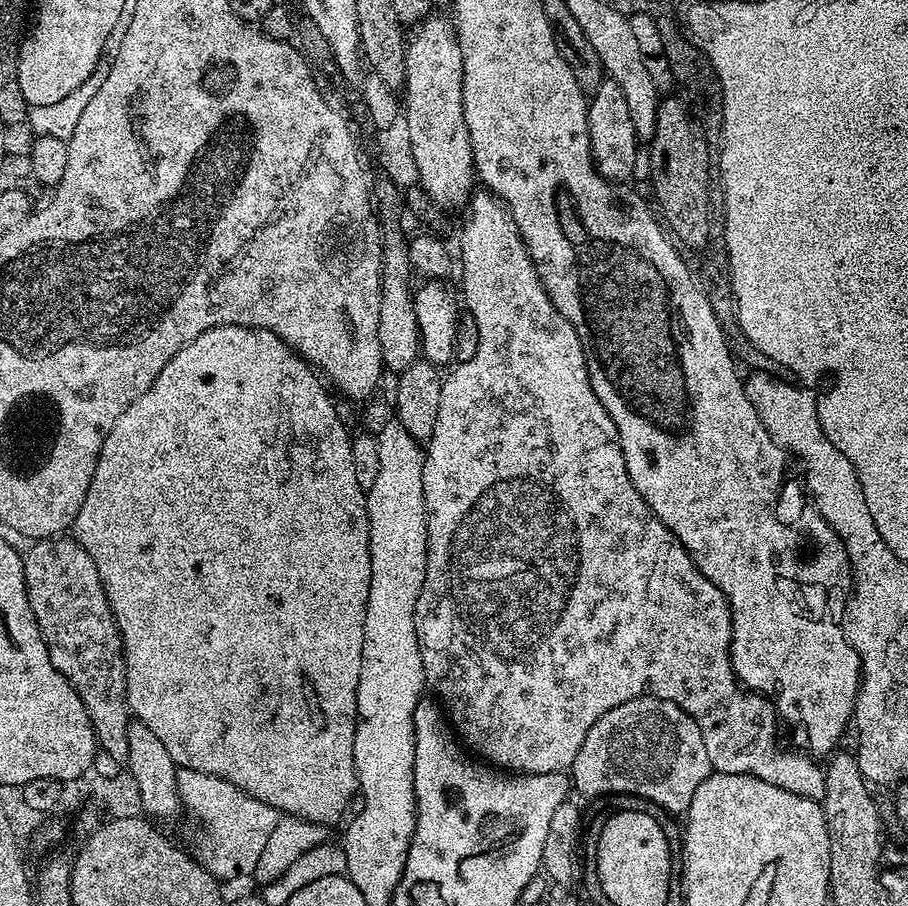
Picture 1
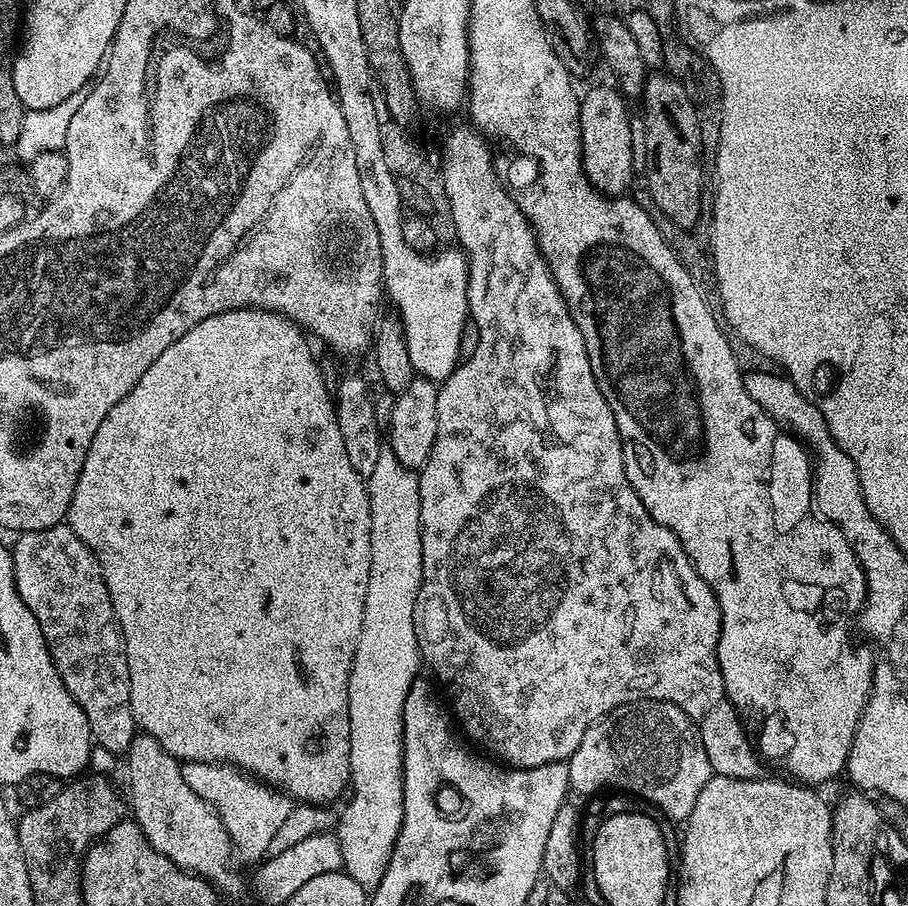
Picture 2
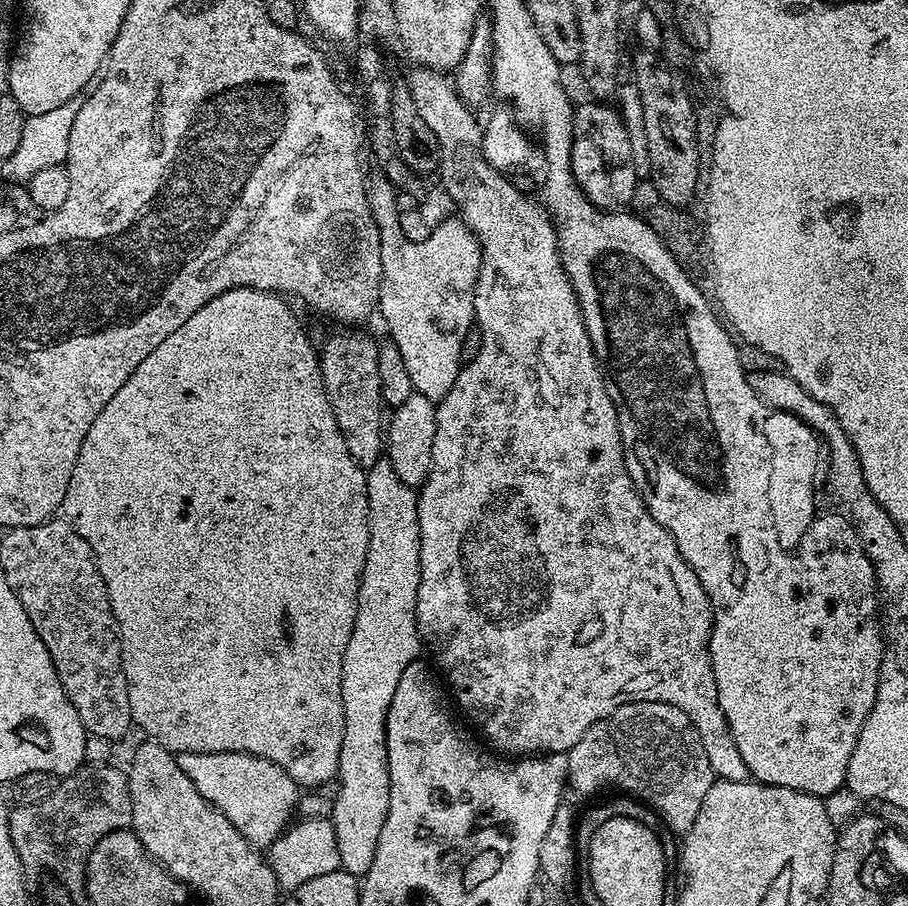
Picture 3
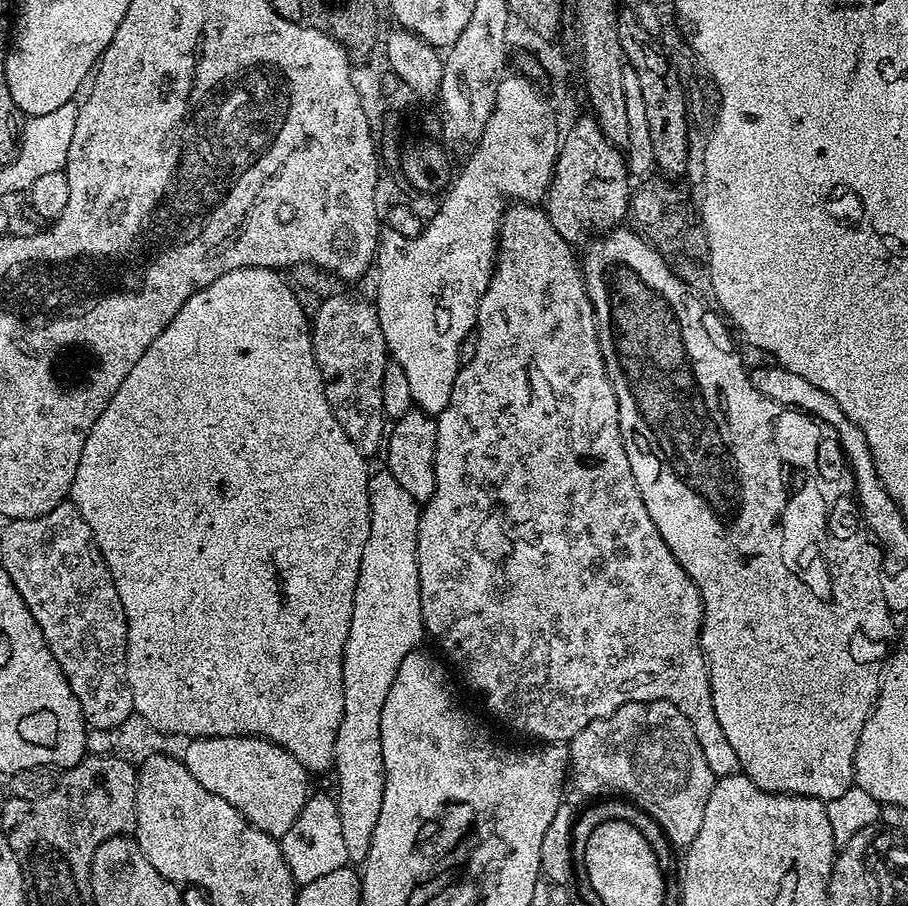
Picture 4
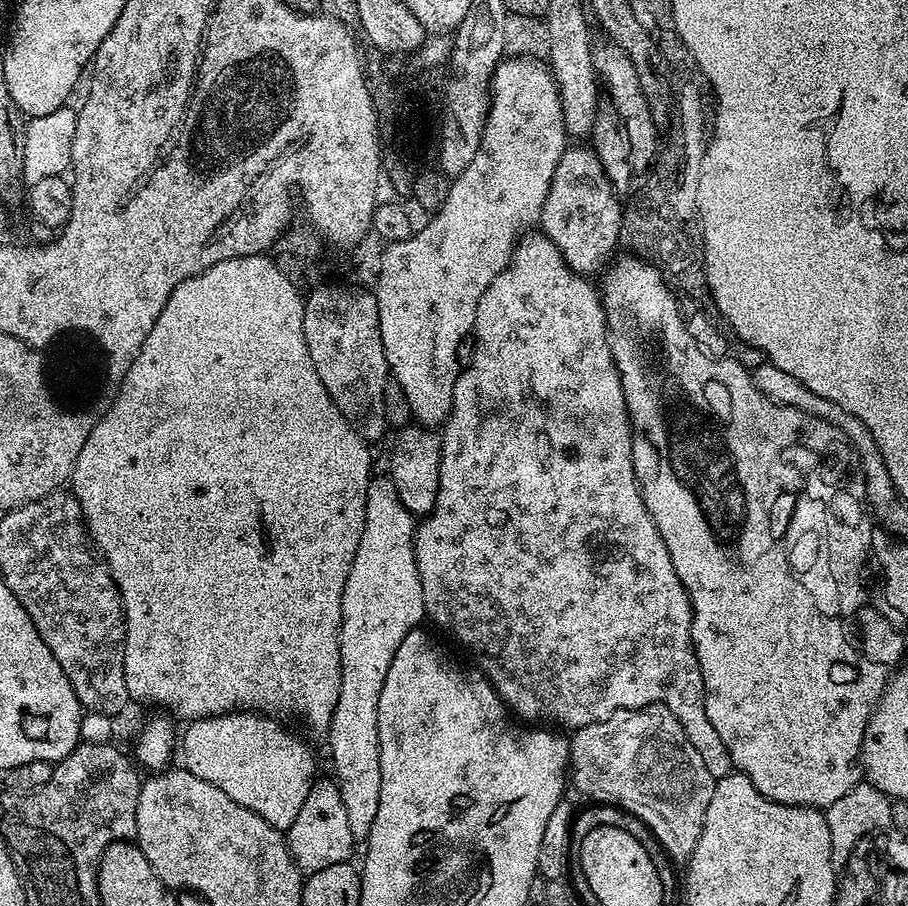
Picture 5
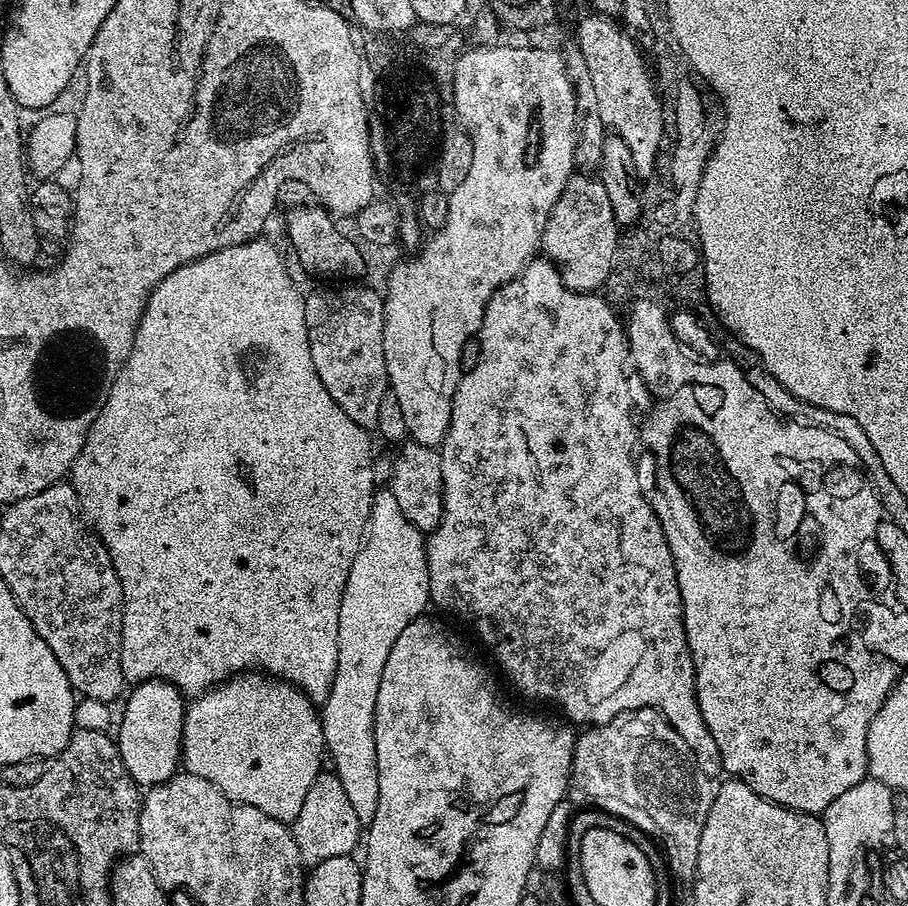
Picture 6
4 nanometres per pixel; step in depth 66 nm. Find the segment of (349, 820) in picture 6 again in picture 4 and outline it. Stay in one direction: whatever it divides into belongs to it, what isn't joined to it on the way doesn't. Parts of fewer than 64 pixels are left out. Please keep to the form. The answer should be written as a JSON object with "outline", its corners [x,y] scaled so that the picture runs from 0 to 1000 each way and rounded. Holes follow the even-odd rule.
{"outline":[[[340,877],[328,903],[324,903],[324,912],[319,912],[319,916],[307,924],[307,929],[315,956],[328,976],[340,976],[346,969],[355,969],[384,953],[381,929],[377,926],[377,903],[365,877]]]}

